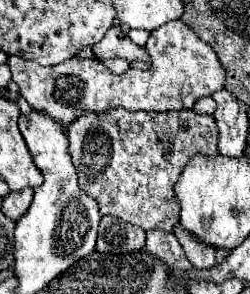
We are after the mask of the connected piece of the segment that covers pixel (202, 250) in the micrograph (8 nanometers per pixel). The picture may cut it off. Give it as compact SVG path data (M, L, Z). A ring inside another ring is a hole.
M180 223L174 225L174 235L178 237L178 241L180 241L186 257L188 257L190 261L194 261L192 265L194 265L196 269L214 267L214 265L222 263L224 257L228 255L228 253L224 253L224 249L218 249L218 247L214 247L214 245L208 245L208 243L200 241L200 239L194 237L190 231L182 229Z

